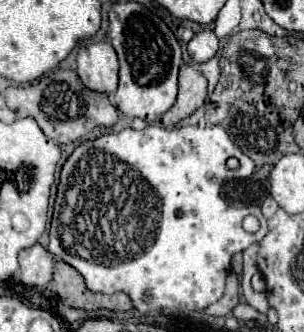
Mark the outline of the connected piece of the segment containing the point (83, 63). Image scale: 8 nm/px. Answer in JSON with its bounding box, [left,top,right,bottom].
[78,42,118,92]

